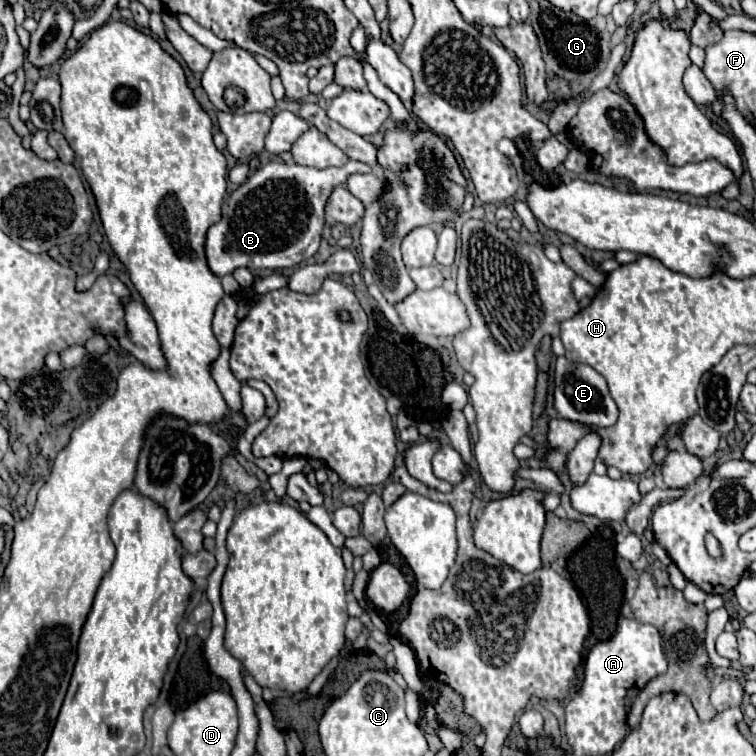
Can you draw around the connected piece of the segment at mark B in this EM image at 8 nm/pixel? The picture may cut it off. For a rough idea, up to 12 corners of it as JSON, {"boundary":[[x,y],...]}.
{"boundary":[[270,162],[206,232],[214,276],[314,256],[348,166]]}

